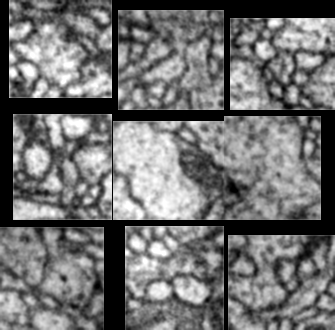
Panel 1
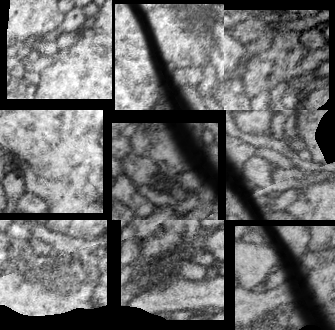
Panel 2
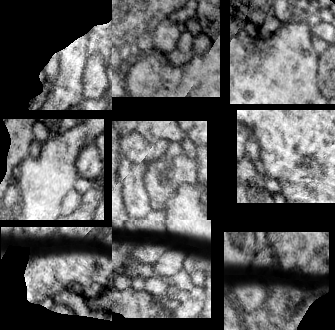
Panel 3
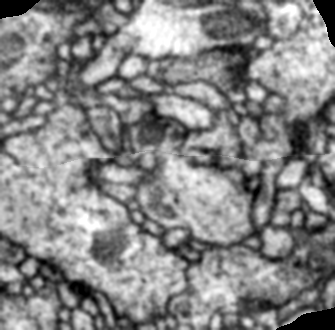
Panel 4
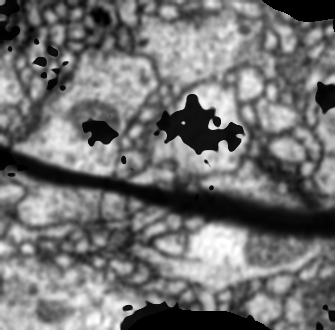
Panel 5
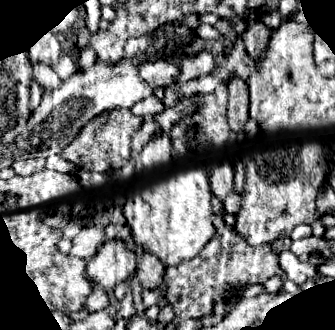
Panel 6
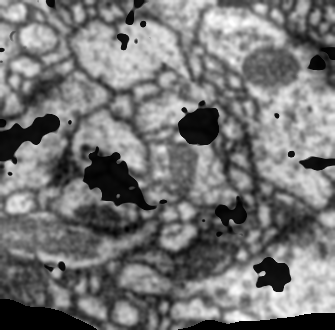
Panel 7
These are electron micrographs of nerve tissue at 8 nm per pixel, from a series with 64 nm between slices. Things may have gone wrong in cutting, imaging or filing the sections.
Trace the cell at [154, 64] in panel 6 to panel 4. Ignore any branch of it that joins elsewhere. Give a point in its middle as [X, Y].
[133, 65]

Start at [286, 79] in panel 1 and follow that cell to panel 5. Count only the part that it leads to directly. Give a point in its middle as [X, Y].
[35, 50]

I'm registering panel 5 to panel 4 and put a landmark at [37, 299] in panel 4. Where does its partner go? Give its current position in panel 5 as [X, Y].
[7, 96]

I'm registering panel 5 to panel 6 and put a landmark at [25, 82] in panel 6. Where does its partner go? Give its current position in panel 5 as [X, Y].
[294, 302]

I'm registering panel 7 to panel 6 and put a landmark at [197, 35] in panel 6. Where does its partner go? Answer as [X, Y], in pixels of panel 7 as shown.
[231, 244]

